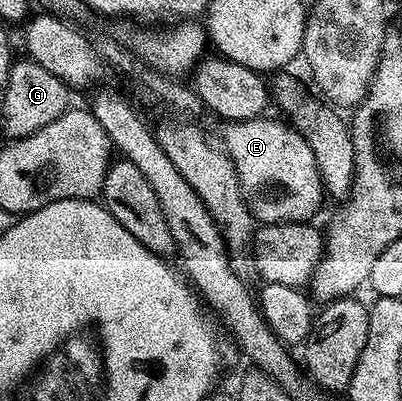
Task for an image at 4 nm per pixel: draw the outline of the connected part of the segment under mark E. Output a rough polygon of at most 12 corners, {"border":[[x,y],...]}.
{"border":[[267,117],[229,122],[221,146],[259,224],[314,219],[313,148]]}

